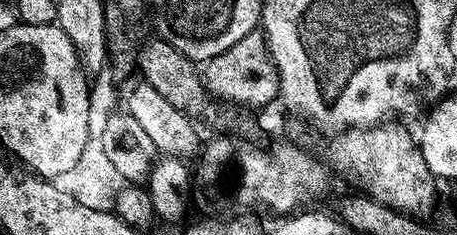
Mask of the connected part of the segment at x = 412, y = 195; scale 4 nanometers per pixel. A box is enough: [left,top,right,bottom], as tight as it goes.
[324,123,436,215]

